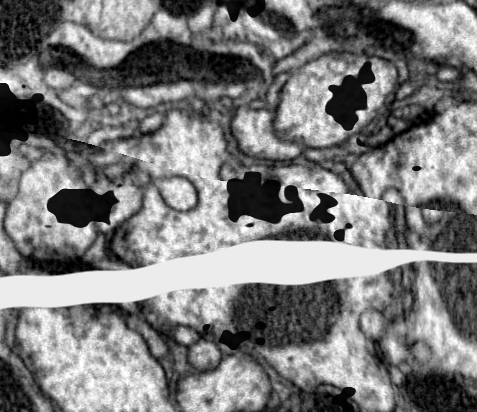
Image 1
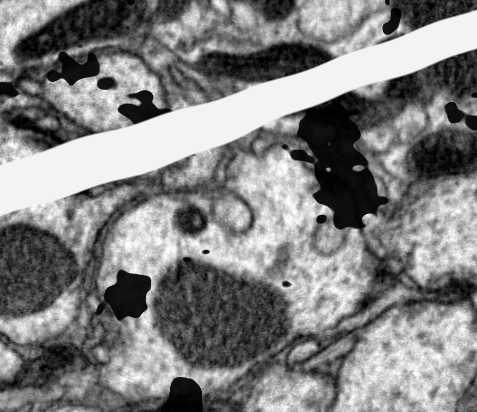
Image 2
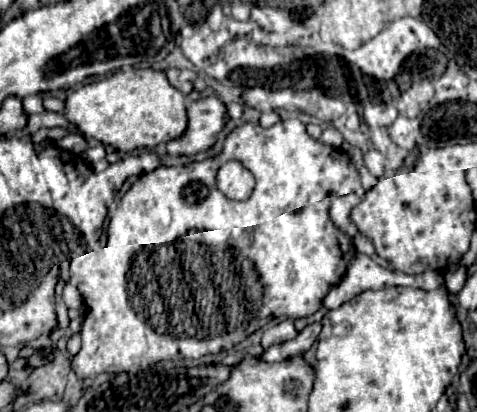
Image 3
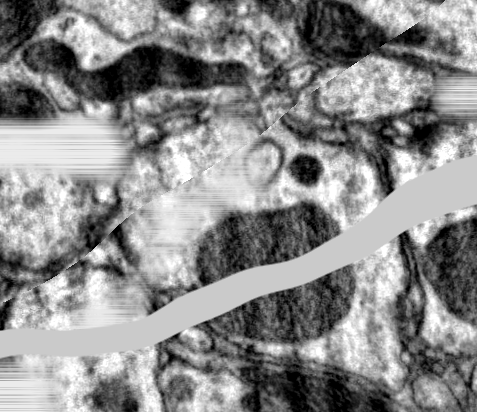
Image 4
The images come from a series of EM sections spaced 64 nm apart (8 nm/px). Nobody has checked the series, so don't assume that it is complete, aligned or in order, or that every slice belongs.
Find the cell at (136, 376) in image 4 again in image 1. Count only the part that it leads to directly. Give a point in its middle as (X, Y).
(109, 383)

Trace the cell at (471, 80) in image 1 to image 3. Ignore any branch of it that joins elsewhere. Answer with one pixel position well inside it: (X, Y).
(11, 117)

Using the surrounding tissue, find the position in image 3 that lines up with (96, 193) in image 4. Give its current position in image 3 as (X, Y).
(348, 205)

